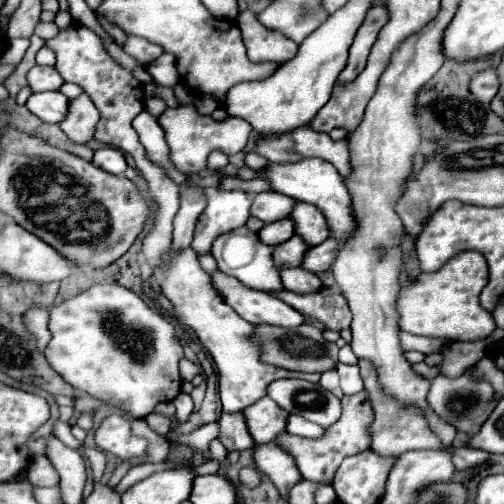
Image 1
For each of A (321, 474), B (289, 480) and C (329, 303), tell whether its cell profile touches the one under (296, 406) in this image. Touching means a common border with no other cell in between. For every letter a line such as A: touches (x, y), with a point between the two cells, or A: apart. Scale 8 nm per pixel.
A: touches (340, 415)
B: apart
C: apart

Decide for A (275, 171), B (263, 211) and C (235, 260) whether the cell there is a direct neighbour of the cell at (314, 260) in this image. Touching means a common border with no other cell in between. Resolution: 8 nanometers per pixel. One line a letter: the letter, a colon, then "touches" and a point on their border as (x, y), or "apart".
A: touches (335, 241)
B: apart
C: apart

